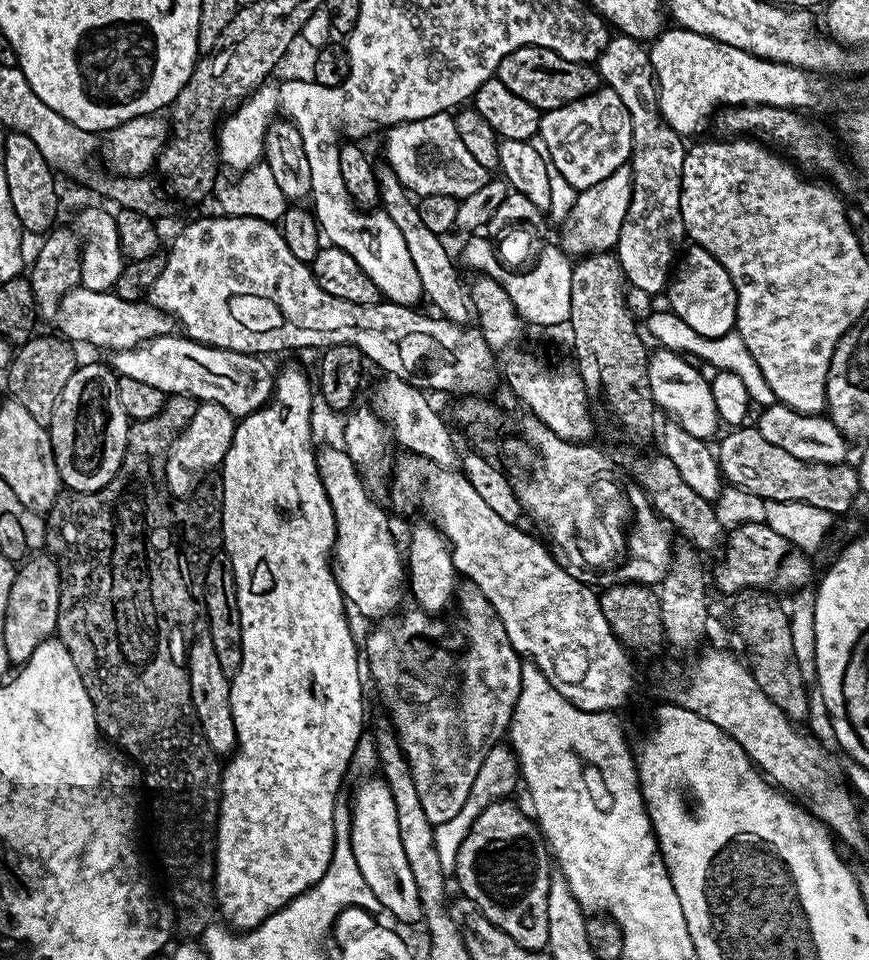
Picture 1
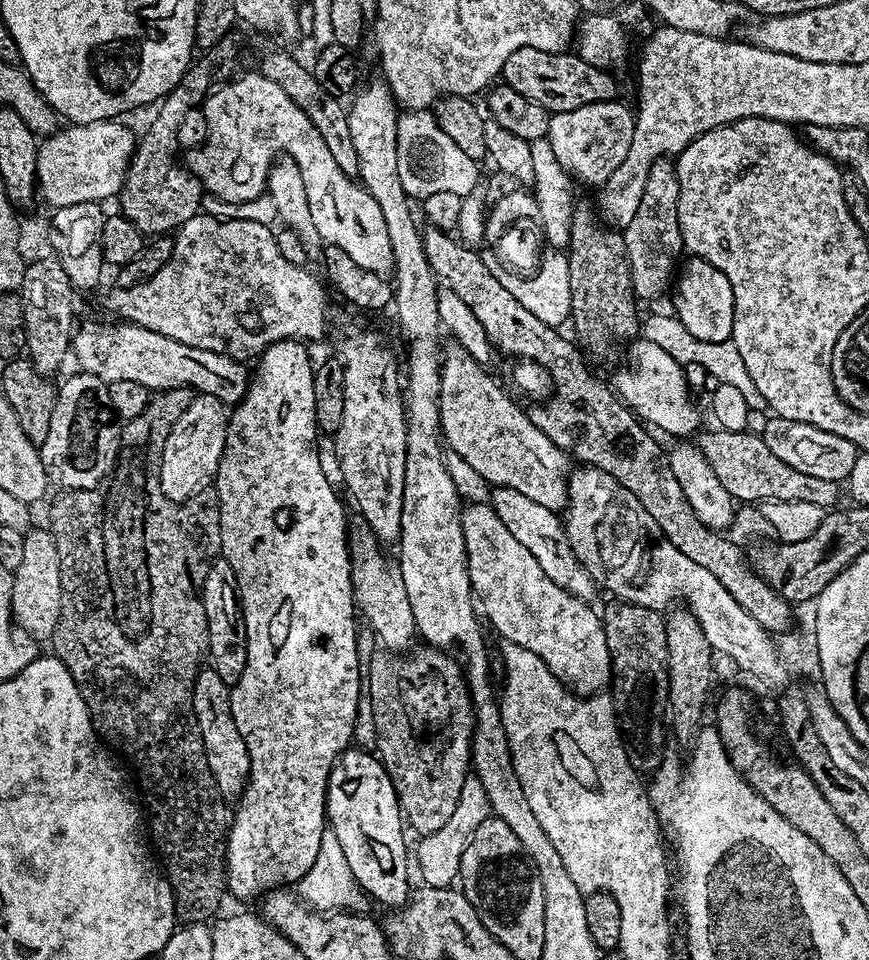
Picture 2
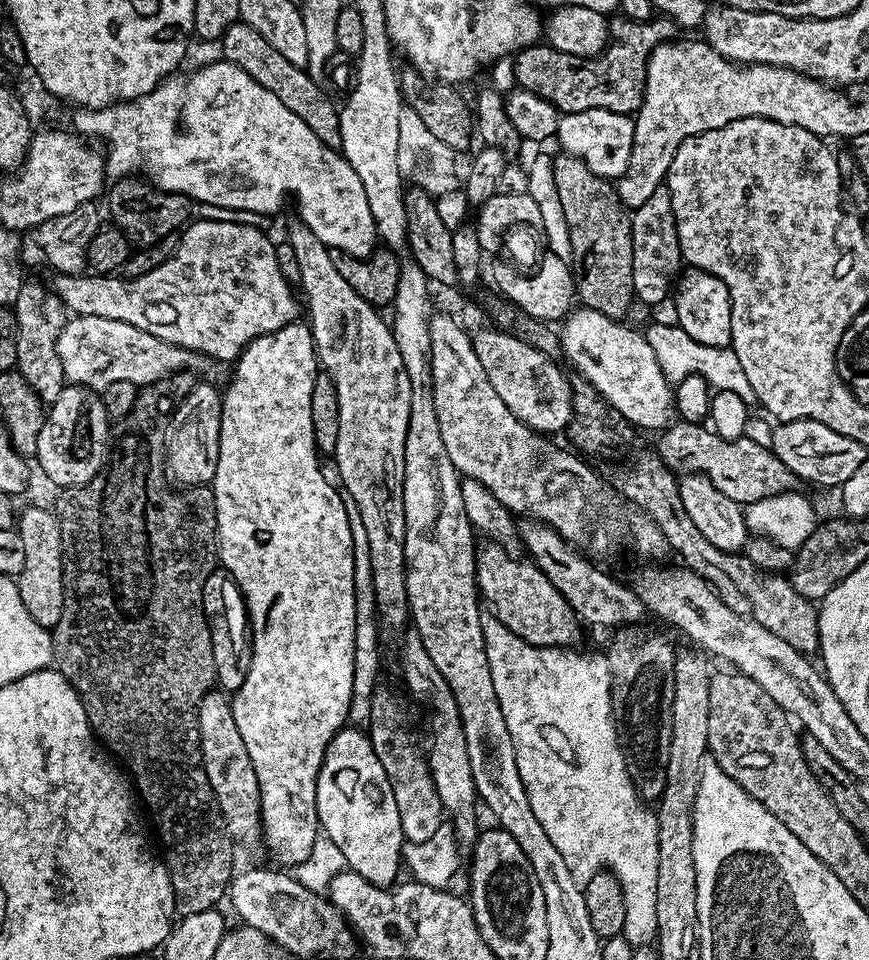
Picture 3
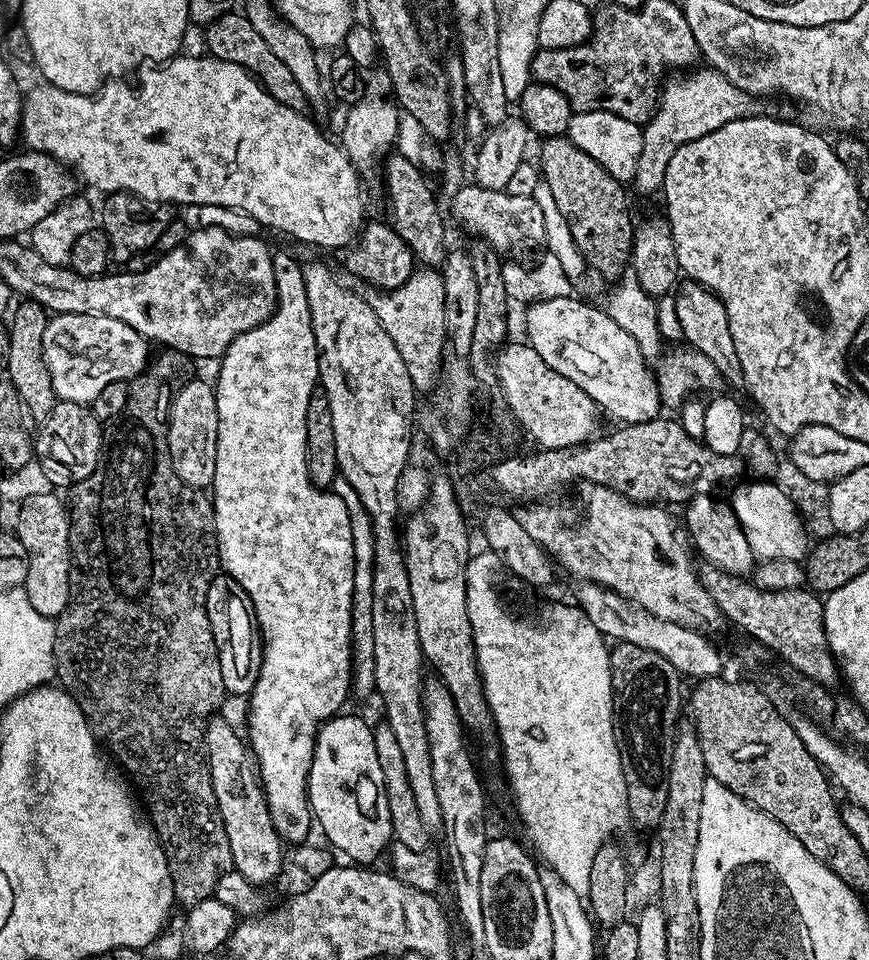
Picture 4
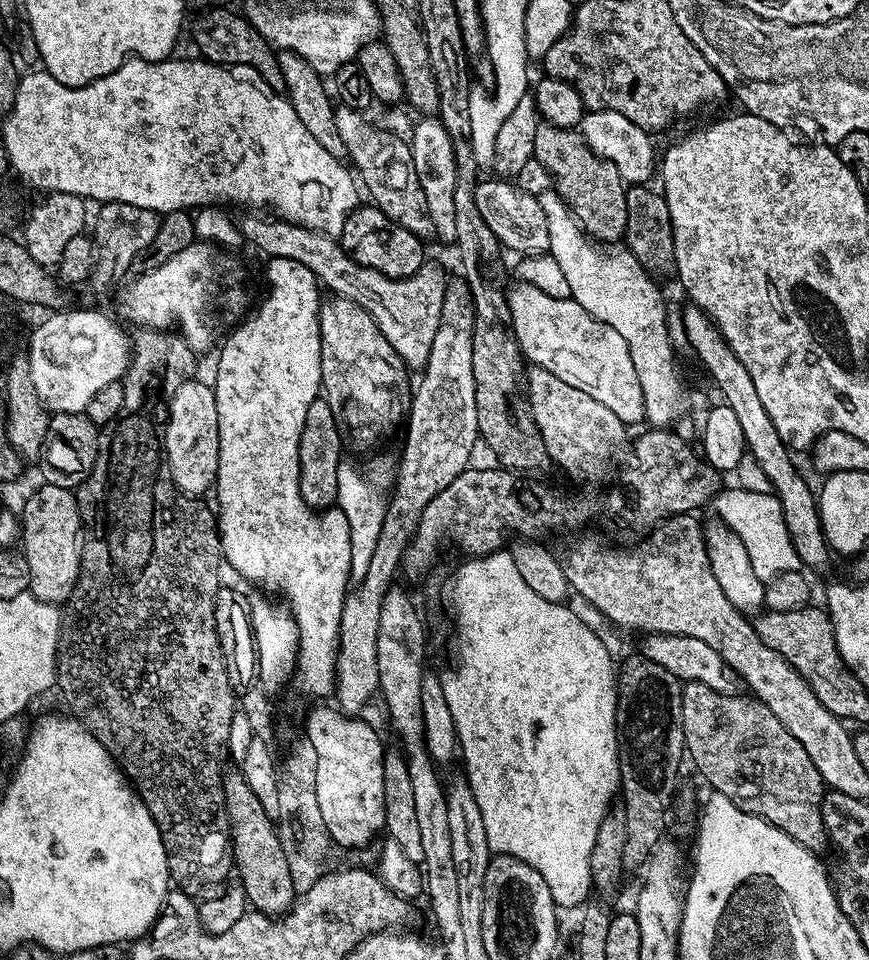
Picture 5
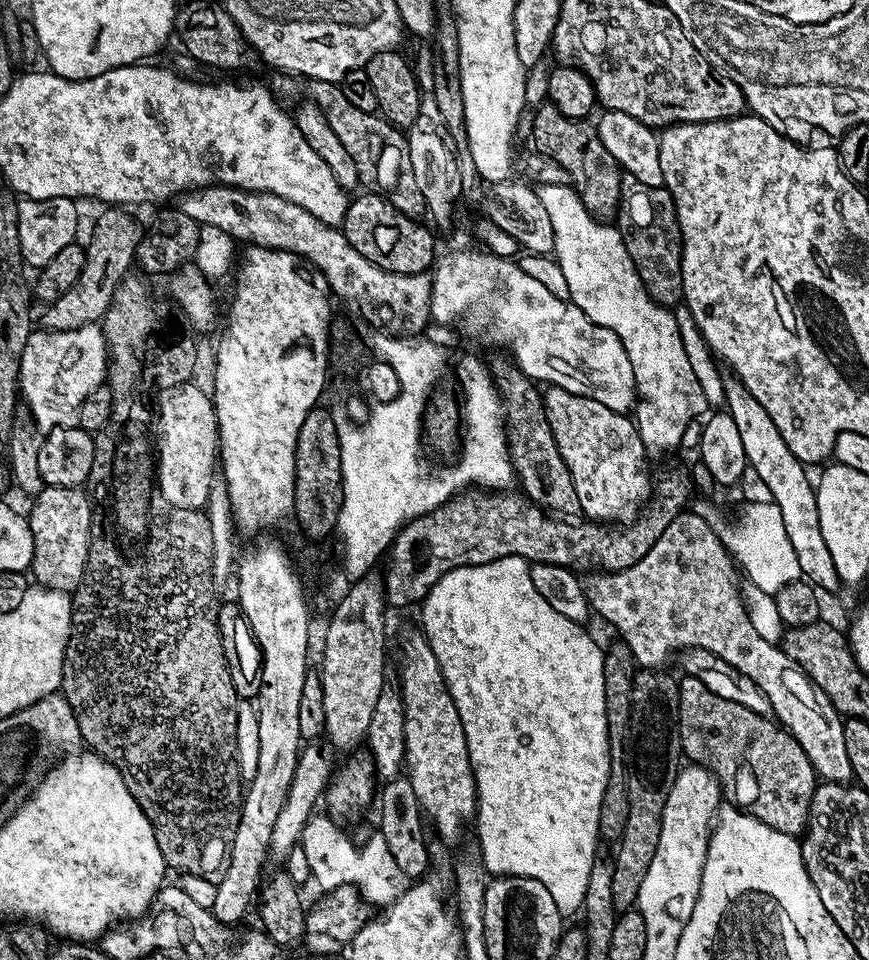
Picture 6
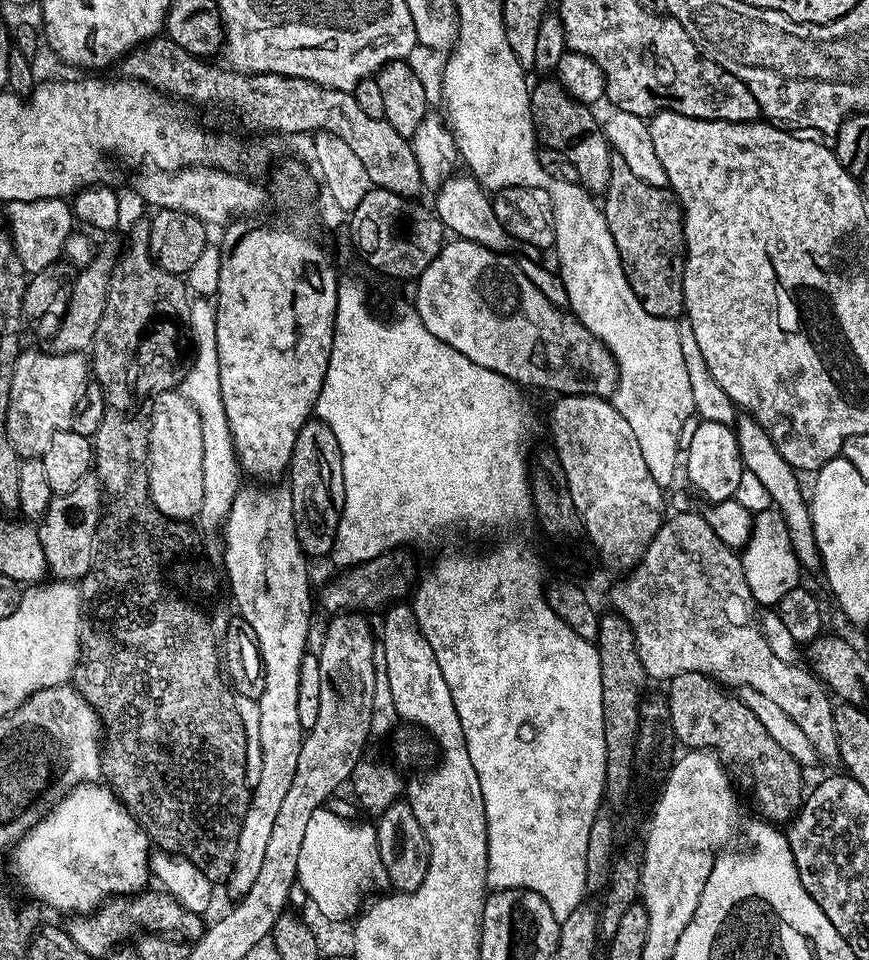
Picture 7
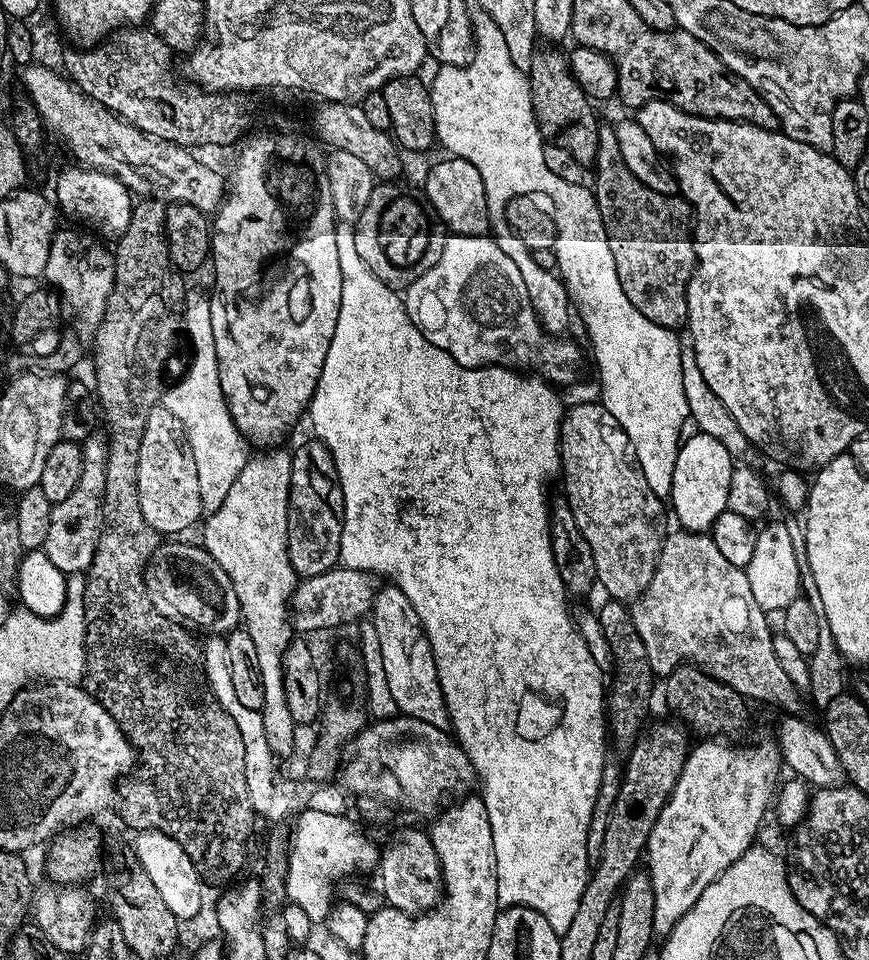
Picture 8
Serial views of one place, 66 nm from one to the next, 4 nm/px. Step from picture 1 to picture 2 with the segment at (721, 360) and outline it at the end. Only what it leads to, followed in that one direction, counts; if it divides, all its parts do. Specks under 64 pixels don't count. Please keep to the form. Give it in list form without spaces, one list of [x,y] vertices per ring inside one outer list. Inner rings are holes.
[[[649,313],[641,323],[641,337],[653,343],[657,343],[666,354],[678,361],[682,366],[696,364],[704,371],[708,372],[719,384],[736,386],[741,395],[745,396],[748,409],[767,409],[767,404],[762,394],[759,394],[758,388],[754,385],[754,380],[747,373],[746,364],[742,360],[738,348],[734,346],[731,340],[727,342],[706,342],[695,338],[686,326],[682,325],[680,319],[676,316],[663,317]]]

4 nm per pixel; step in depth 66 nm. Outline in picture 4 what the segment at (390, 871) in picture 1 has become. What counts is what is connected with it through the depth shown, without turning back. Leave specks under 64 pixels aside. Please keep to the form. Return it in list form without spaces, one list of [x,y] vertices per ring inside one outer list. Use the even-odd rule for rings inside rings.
[[[337,714],[332,719],[325,722],[320,728],[320,731],[316,734],[316,749],[314,750],[314,758],[312,759],[312,766],[310,768],[310,774],[308,775],[308,805],[312,807],[312,815],[318,828],[324,831],[324,836],[341,852],[344,856],[349,856],[349,861],[355,862],[360,866],[372,866],[377,862],[376,859],[380,855],[389,851],[390,845],[393,843],[394,837],[392,835],[392,815],[390,814],[390,802],[386,798],[386,790],[388,789],[388,783],[384,781],[384,775],[382,774],[382,766],[378,763],[377,748],[374,747],[374,738],[376,733],[373,725],[367,724],[360,716],[344,716],[345,714]]]

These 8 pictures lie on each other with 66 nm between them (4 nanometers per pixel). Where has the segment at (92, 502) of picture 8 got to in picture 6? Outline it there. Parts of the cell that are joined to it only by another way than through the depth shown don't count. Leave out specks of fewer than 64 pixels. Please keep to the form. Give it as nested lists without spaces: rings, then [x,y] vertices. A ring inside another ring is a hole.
[[[45,486],[31,501],[32,509],[27,509],[26,515],[30,534],[33,535],[33,558],[30,576],[40,583],[41,589],[49,588],[59,592],[75,593],[77,586],[84,577],[84,567],[88,561],[90,546],[90,526],[92,525],[92,502],[89,493],[83,487],[54,488]]]

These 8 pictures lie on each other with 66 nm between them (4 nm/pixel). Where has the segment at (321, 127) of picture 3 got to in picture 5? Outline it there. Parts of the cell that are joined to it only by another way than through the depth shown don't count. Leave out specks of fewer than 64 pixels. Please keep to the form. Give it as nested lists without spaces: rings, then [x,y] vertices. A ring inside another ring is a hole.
[[[212,8],[209,12],[202,13],[192,28],[192,40],[200,51],[197,53],[211,64],[239,66],[241,69],[256,68],[255,75],[267,87],[273,90],[284,88],[284,75],[279,62],[276,61],[276,52],[272,45],[264,41],[262,34],[258,34],[258,30],[254,30],[252,23],[239,11],[231,12],[228,8]]]

